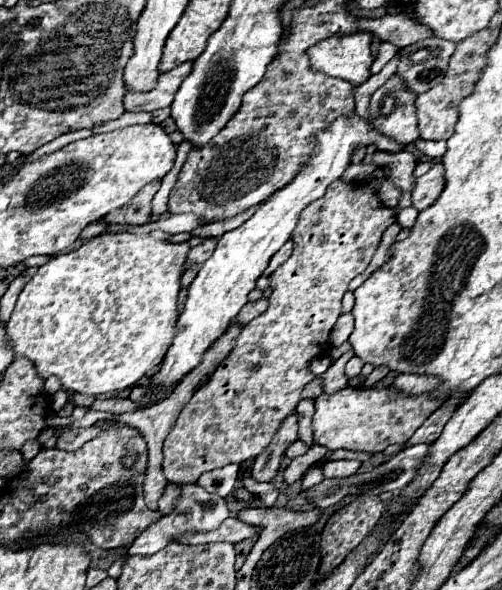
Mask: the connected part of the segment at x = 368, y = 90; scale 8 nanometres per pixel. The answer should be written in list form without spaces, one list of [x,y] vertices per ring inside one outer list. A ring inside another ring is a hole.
[[[396,54],[377,75],[372,75],[366,82],[354,88],[355,110],[371,128],[373,124],[368,112],[370,98],[396,72],[398,62],[399,56]]]

